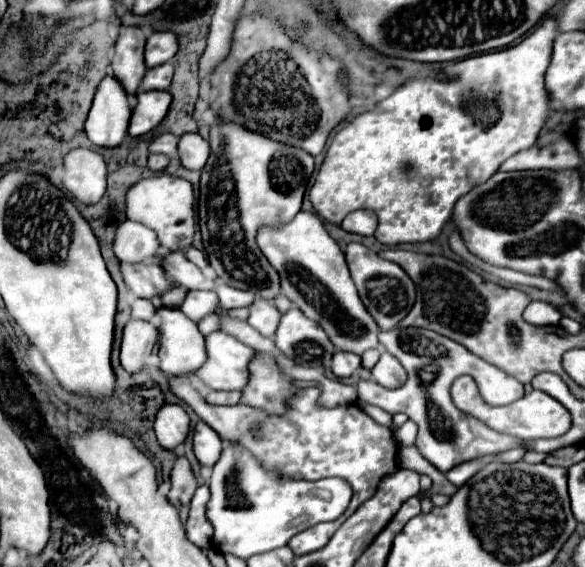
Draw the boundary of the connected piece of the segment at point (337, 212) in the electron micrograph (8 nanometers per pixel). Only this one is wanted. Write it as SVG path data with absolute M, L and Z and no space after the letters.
M546 17L520 45L496 51L494 55L468 57L446 67L444 71L456 75L456 81L436 81L434 77L408 81L372 111L358 115L348 127L338 131L328 147L316 181L310 187L314 211L324 221L342 223L342 219L356 209L372 209L378 215L376 239L380 243L396 245L436 239L450 221L452 209L462 195L482 185L510 155L536 143L544 127L544 117L550 111L544 73L550 65L556 35L556 21Z

